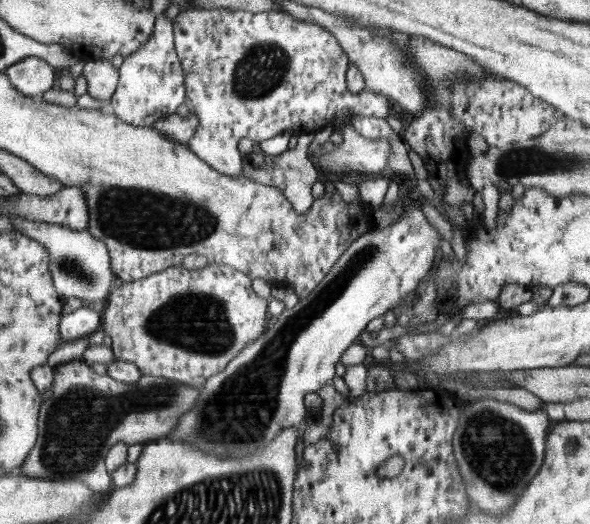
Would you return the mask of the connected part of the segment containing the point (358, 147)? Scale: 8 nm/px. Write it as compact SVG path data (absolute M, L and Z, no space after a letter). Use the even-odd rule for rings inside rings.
M348 125L343 134L343 142L336 150L310 155L314 167L330 176L335 173L360 172L380 174L388 170L388 158L391 154L391 141L388 134L382 137L360 135L354 126Z

